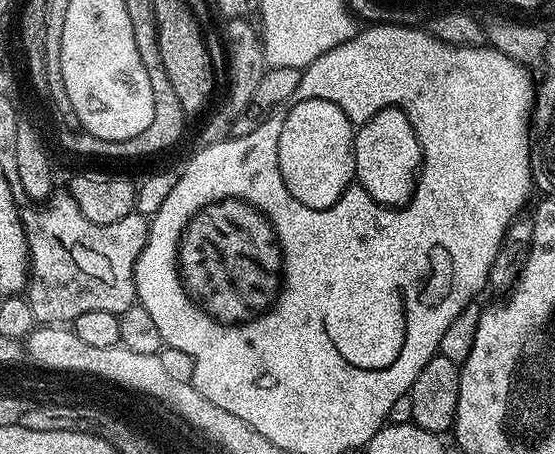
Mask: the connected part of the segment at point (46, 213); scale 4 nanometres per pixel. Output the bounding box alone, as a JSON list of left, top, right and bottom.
[19,192,148,324]

